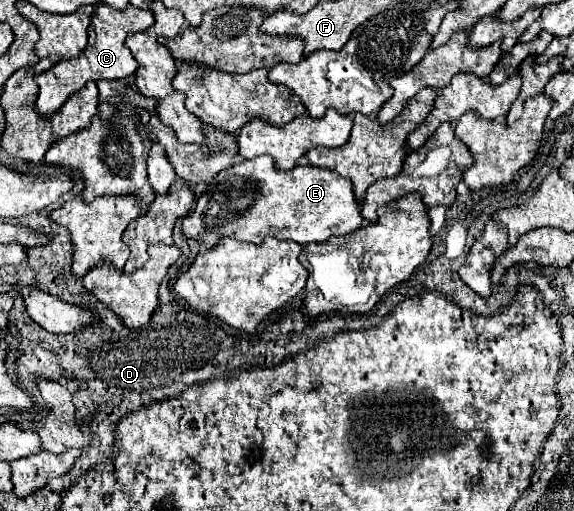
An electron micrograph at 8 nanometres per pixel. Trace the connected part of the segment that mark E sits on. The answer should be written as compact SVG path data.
M267 155L251 161L241 161L217 173L205 187L205 191L197 197L195 209L181 223L185 237L197 241L205 249L213 249L223 237L233 237L255 245L261 245L265 237L289 239L301 245L307 245L311 241L323 243L333 235L345 235L359 229L361 225L363 217L359 213L357 201L353 199L353 187L345 177L337 175L335 171L317 169L311 165L297 165L291 171L277 171L273 159L269 159Z

